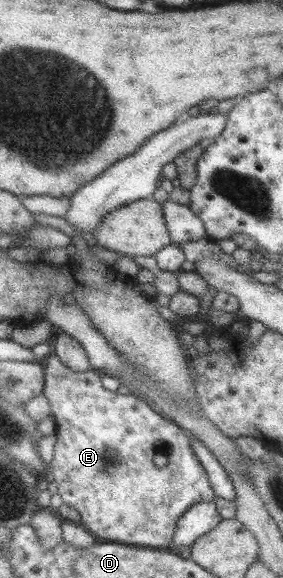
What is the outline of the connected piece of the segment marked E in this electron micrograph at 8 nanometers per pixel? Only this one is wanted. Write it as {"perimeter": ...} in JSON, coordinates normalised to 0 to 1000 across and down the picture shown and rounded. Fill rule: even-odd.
{"perimeter":[[[187,609],[145,626],[155,652],[148,682],[173,697],[177,718],[198,734],[180,832],[201,839],[198,853],[219,872],[272,882],[290,913],[343,934],[601,950],[625,898],[668,875],[763,863],[717,808],[682,787],[654,747],[481,680],[438,685],[371,675],[350,659],[357,647],[332,638],[265,644],[230,635]],[[548,785],[583,787],[583,804],[555,808],[541,801]]]}

